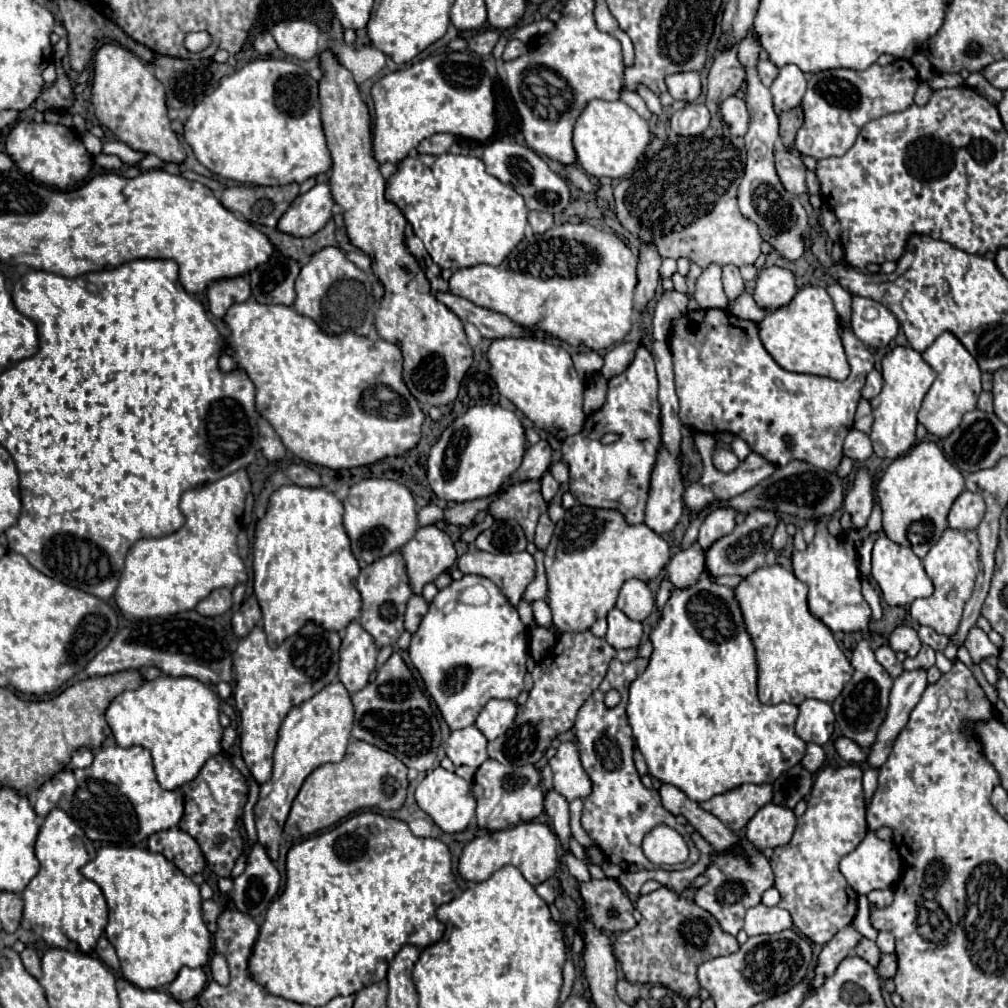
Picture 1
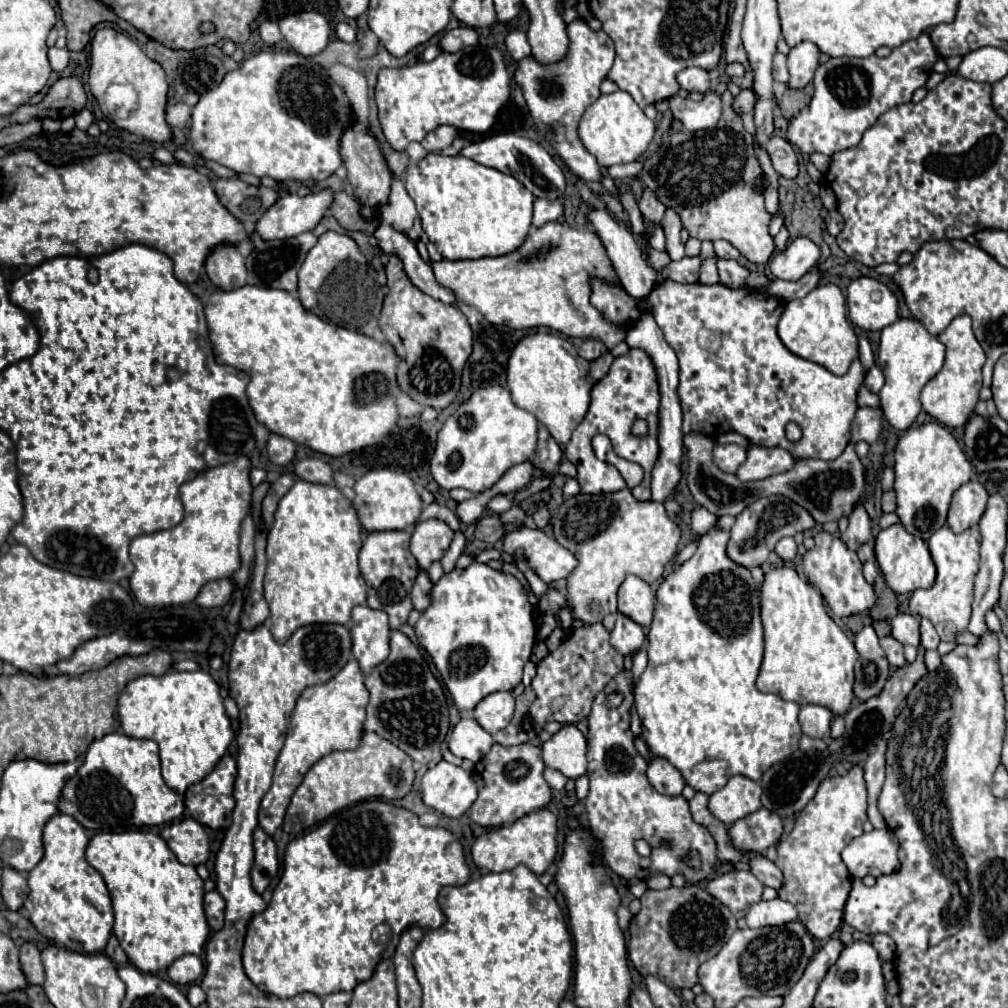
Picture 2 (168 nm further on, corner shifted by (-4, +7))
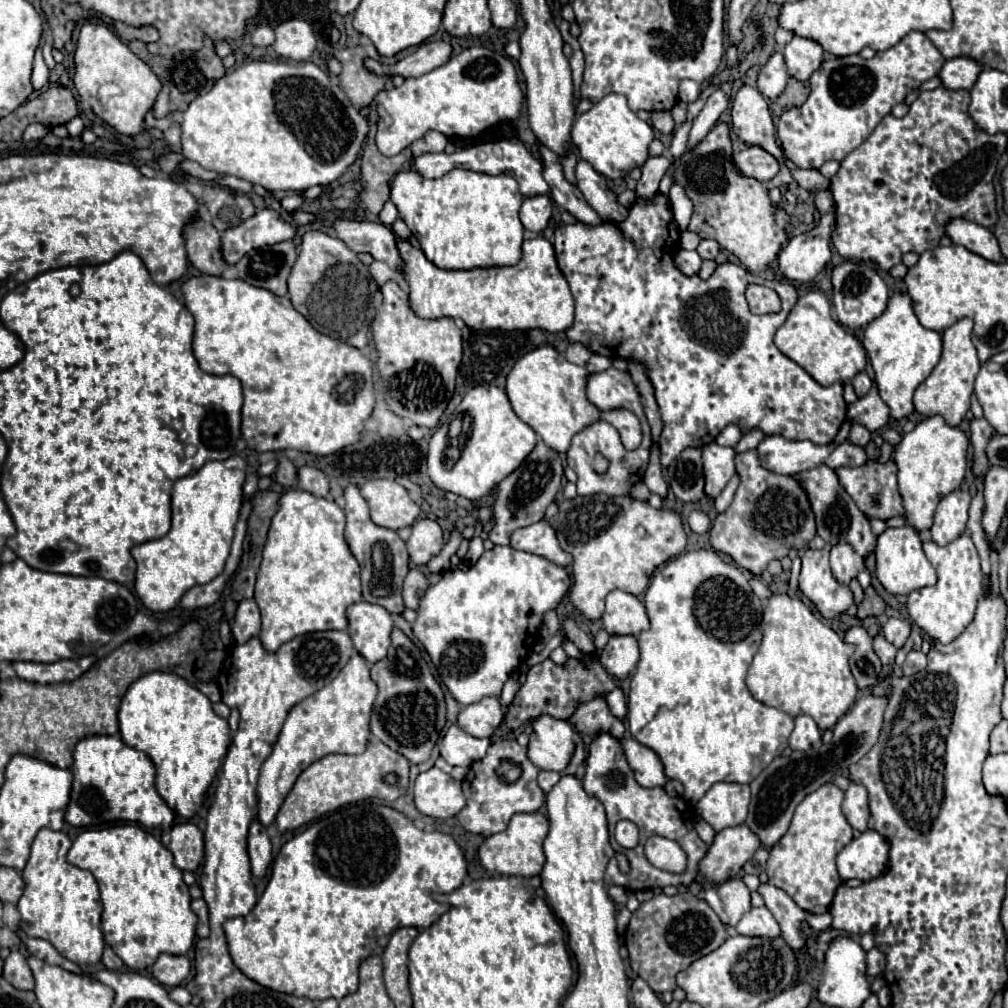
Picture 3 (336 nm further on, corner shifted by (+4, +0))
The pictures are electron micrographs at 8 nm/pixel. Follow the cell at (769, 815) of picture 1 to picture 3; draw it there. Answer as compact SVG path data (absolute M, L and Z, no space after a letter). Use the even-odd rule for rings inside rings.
M745 825L727 827L719 831L705 857L699 861L699 871L695 881L697 883L709 881L717 885L737 877L745 861L749 861L759 847L761 841Z

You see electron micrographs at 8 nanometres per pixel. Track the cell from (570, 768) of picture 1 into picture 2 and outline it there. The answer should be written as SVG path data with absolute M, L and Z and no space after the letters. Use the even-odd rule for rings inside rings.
M563 726L549 742L543 744L545 766L559 770L563 776L577 780L587 774L587 742L577 726Z

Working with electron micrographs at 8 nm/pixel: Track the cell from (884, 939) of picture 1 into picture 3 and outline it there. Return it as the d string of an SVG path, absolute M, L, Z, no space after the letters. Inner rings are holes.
M873 947L867 953L867 975L877 977L879 973L883 973L883 969L885 969L885 955L877 947Z

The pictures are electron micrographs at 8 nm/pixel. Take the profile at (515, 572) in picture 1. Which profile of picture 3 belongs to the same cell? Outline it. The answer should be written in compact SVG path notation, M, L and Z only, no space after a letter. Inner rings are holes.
M545 519L537 521L529 527L521 527L521 529L513 531L511 547L529 551L535 555L543 555L561 567L569 567L569 563L571 563L571 555L561 549L555 529Z

